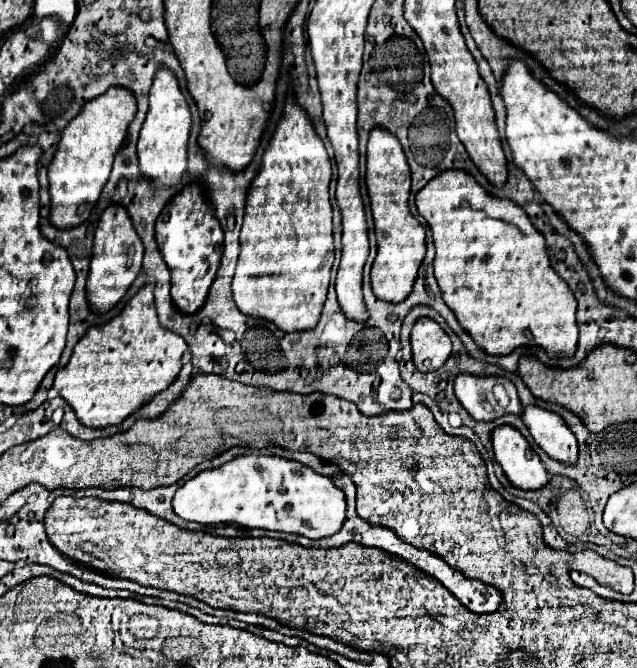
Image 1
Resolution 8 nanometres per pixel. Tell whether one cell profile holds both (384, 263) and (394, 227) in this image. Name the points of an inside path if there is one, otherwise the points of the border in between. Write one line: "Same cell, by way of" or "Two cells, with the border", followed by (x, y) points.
Same cell, by way of (385, 243)

